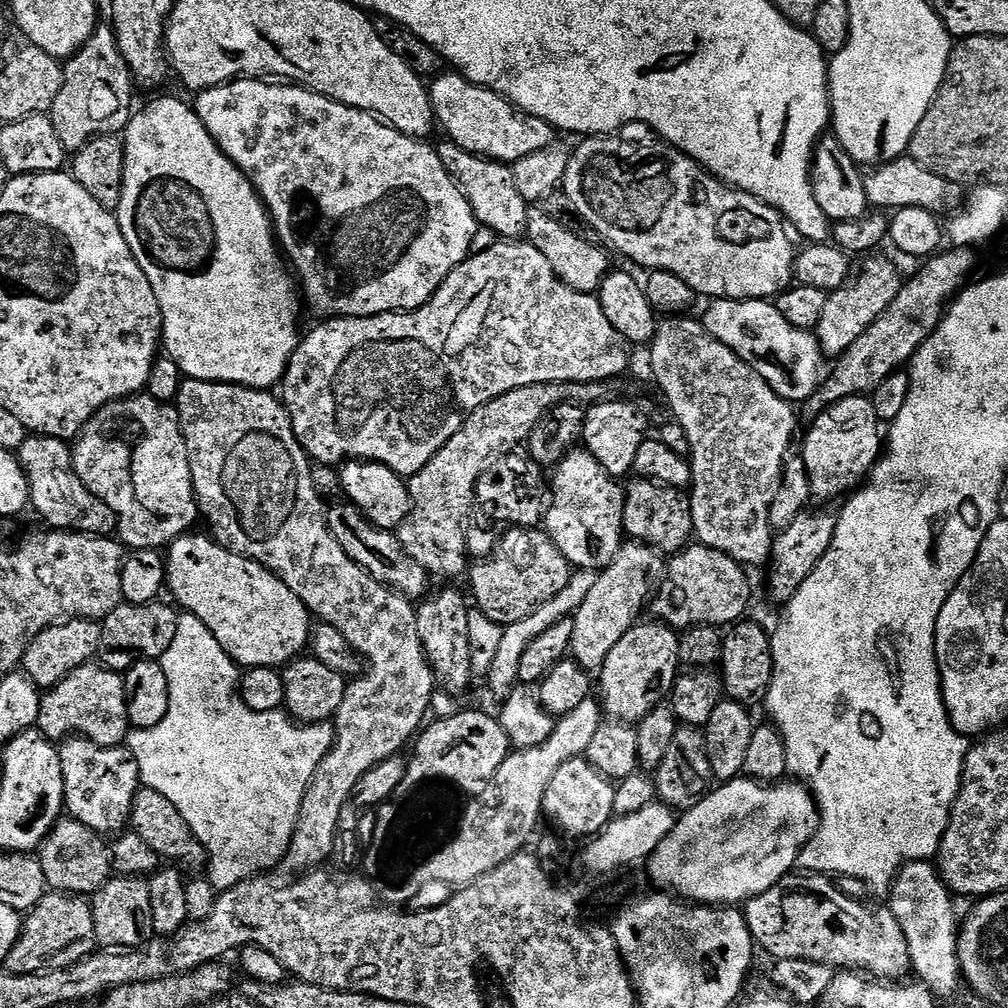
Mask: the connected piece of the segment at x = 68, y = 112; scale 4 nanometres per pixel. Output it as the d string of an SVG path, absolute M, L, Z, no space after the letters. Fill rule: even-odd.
M97 27L96 33L63 65L61 90L54 98L50 115L65 153L75 154L94 138L120 134L134 115L132 108L132 73L118 50L116 34L111 27Z

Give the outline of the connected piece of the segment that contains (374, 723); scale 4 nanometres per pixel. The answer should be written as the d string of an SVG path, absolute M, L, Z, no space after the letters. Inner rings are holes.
M185 379L174 406L180 415L182 434L186 438L198 512L202 520L212 527L210 532L216 543L269 568L279 580L290 586L290 590L294 590L296 597L308 607L313 617L337 628L342 638L350 642L357 656L366 661L362 674L345 687L342 706L338 706L334 717L336 741L326 758L322 758L306 790L294 838L278 865L279 871L289 872L289 877L296 878L332 860L332 851L338 847L338 820L342 808L368 771L384 760L403 753L404 743L406 748L409 741L421 731L425 723L424 715L432 704L432 692L437 691L437 686L432 668L424 656L422 638L418 638L413 601L366 574L366 570L362 570L362 566L354 563L346 550L338 546L328 529L325 501L320 499L311 481L313 465L310 457L294 434L288 409L272 395L271 391L243 388L241 384Z

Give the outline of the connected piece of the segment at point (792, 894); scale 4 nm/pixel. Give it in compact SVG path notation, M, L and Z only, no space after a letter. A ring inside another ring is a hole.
M789 874L770 890L758 894L743 905L744 920L753 941L760 944L776 960L809 960L829 964L833 970L855 970L885 982L900 982L909 975L910 946L906 946L906 934L898 926L891 907L872 909L864 900L847 896L837 881L827 874Z

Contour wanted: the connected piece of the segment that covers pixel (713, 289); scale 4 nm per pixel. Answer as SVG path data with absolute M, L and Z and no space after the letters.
M609 134L606 136L589 136L587 138L581 139L579 141L580 145L578 145L576 149L574 147L571 149L568 158L568 165L566 166L566 174L564 175L564 183L562 185L562 192L565 192L565 194L568 195L568 200L570 203L572 203L573 210L576 211L577 214L580 215L581 218L584 219L585 222L588 223L589 226L592 227L598 235L601 236L601 238L599 237L601 241L609 240L609 242L612 243L613 246L616 247L617 250L620 251L626 259L633 260L633 262L636 264L641 264L642 267L648 268L647 270L669 272L670 274L674 274L678 278L682 278L682 282L686 282L686 286L690 286L693 290L693 293L700 295L701 292L702 295L708 296L707 298L719 298L721 300L768 300L769 298L775 298L779 296L780 293L785 292L785 290L793 283L797 253L795 251L792 252L792 240L790 237L788 237L789 229L786 227L785 221L782 219L780 213L777 212L776 209L772 208L768 204L763 204L761 200L759 200L758 198L754 198L750 194L746 194L745 192L739 192L739 190L736 188L728 187L728 185L725 184L724 181L717 180L715 176L712 176L708 172L704 171L704 169L701 168L695 160L691 160L691 158L685 156L684 153L677 150L677 148L671 146L659 146L660 148L652 149L636 148L628 156L628 144L624 140L619 140L620 138L621 137L619 135Z

